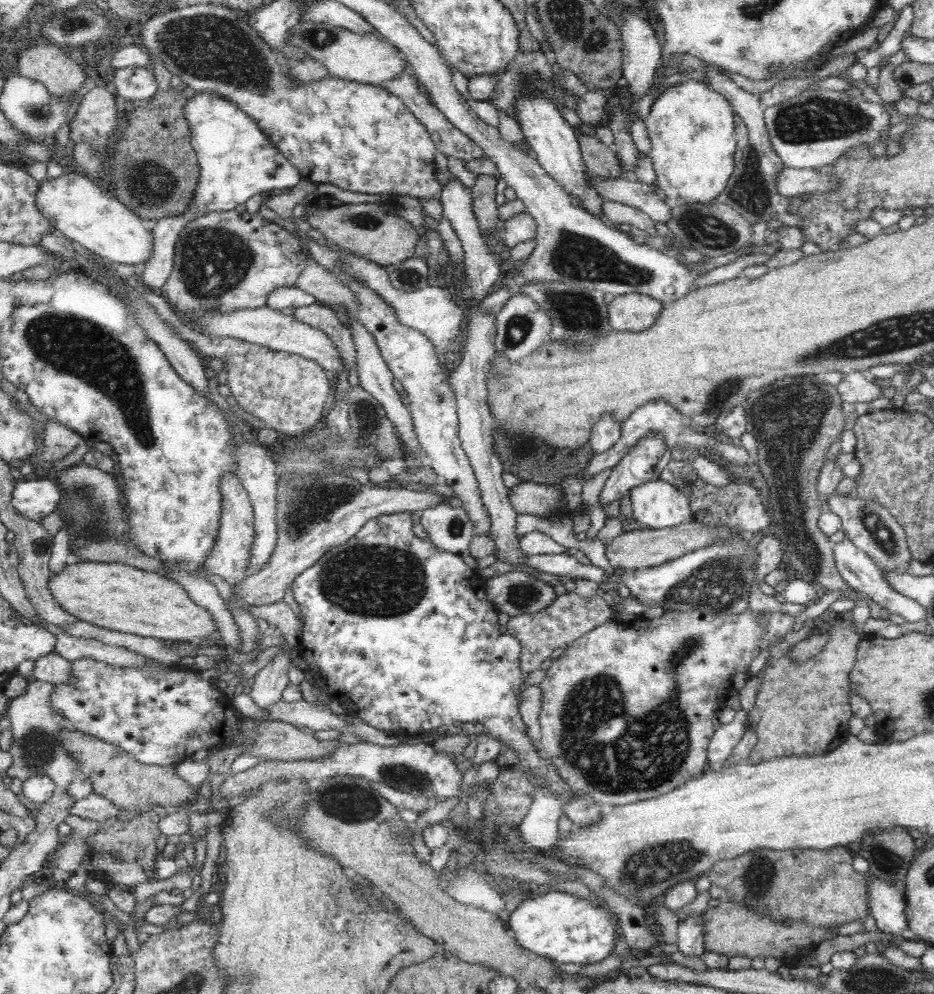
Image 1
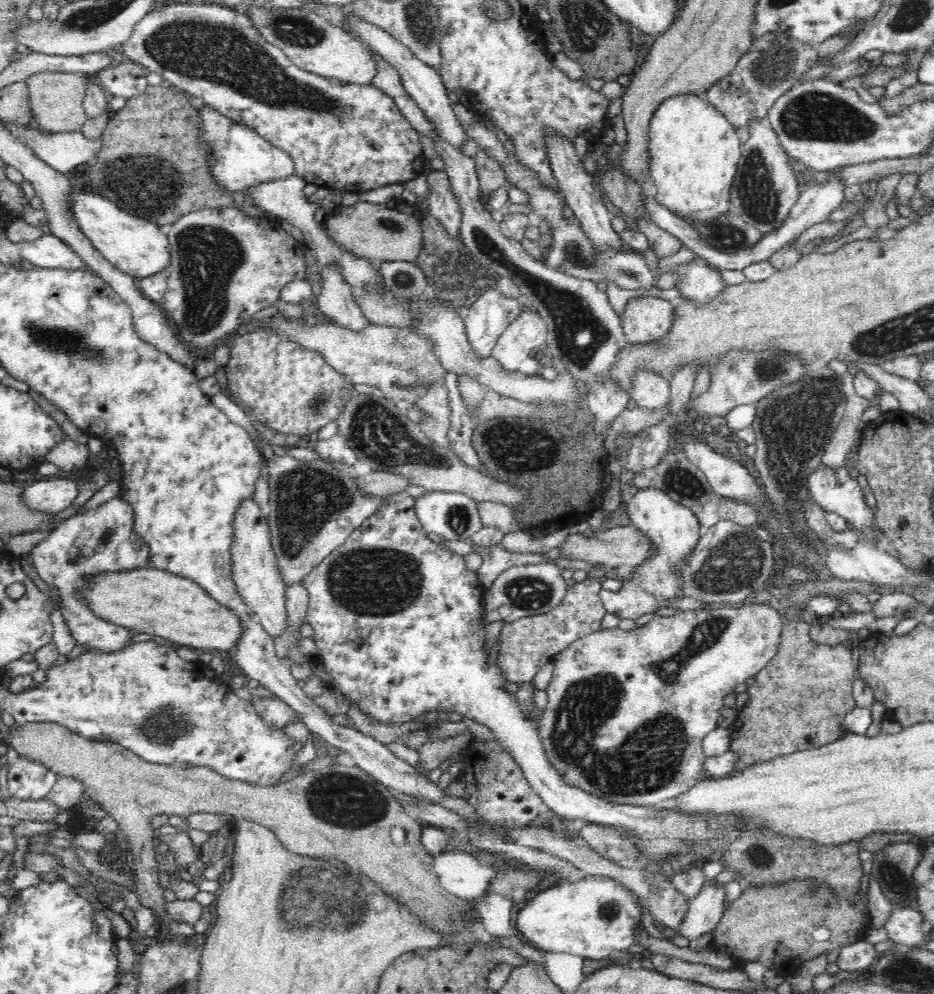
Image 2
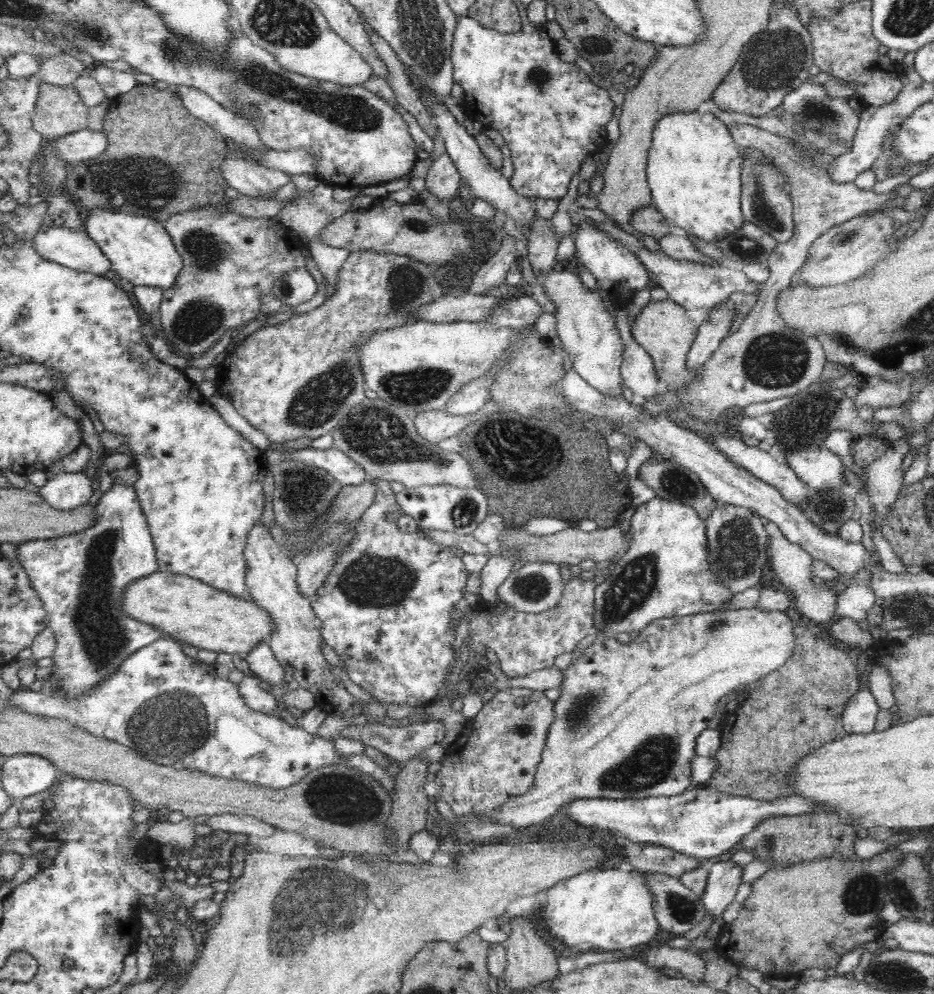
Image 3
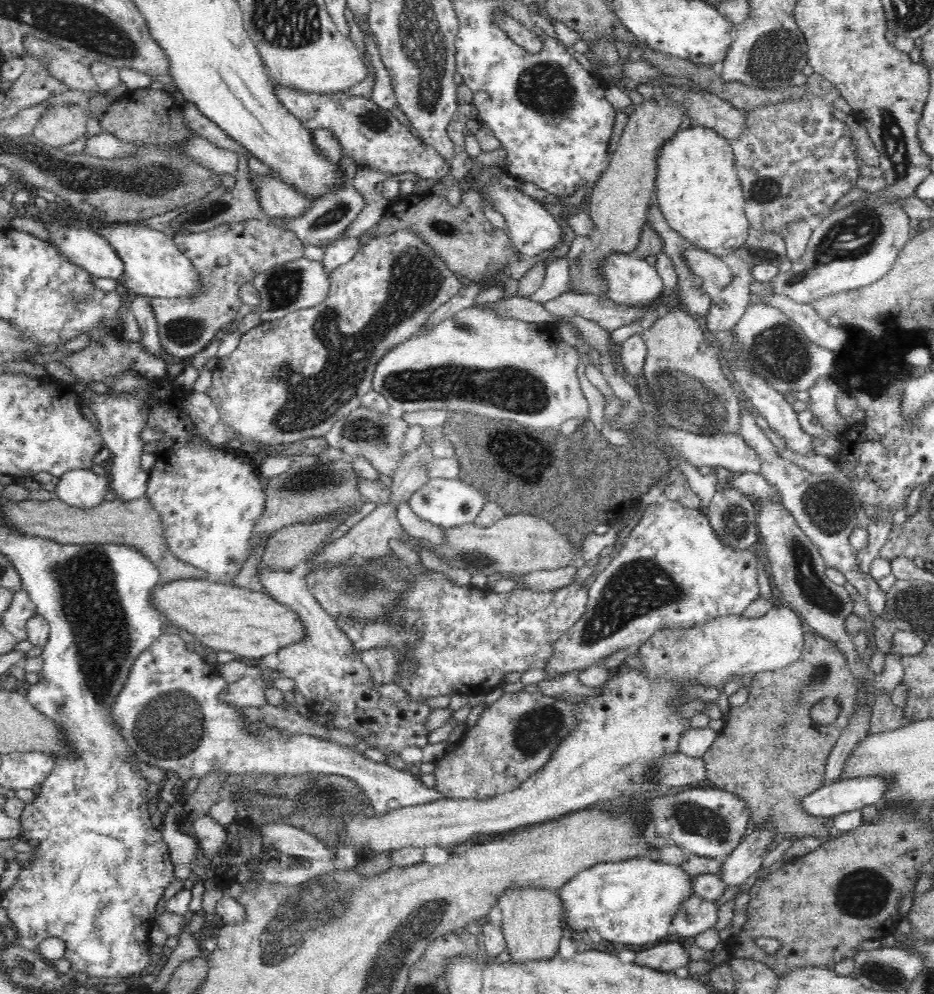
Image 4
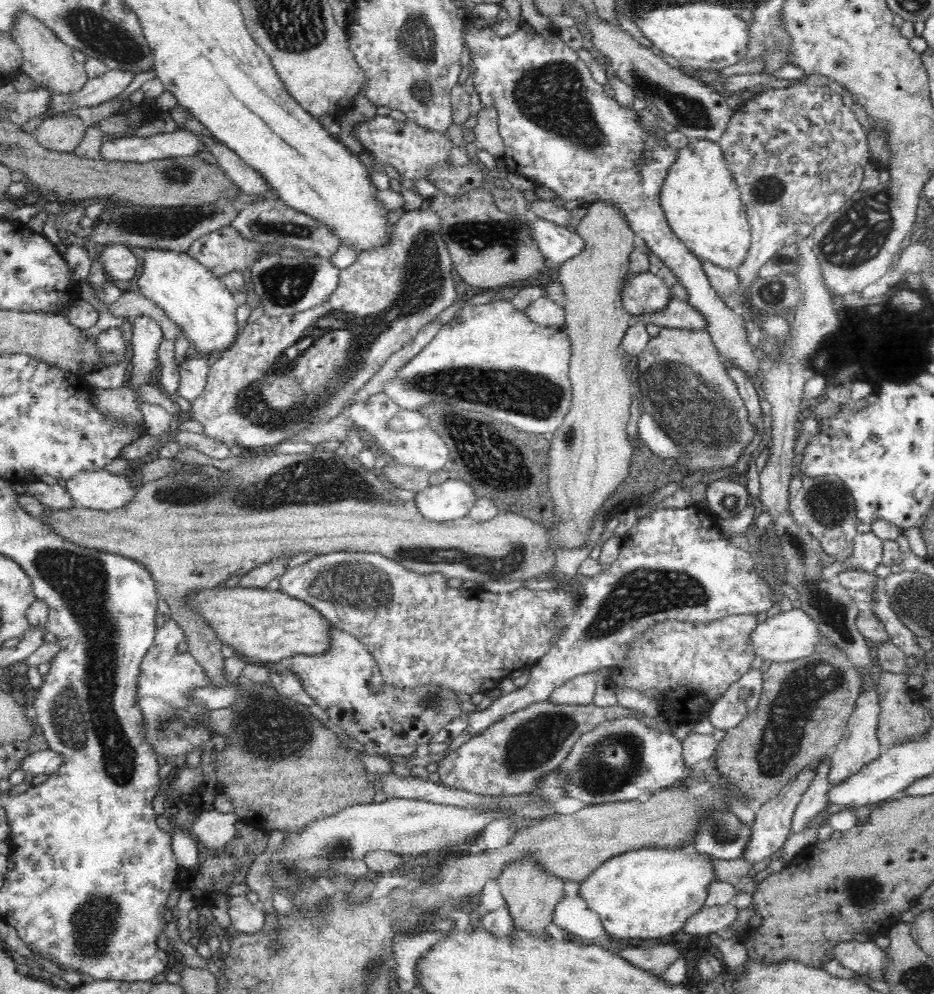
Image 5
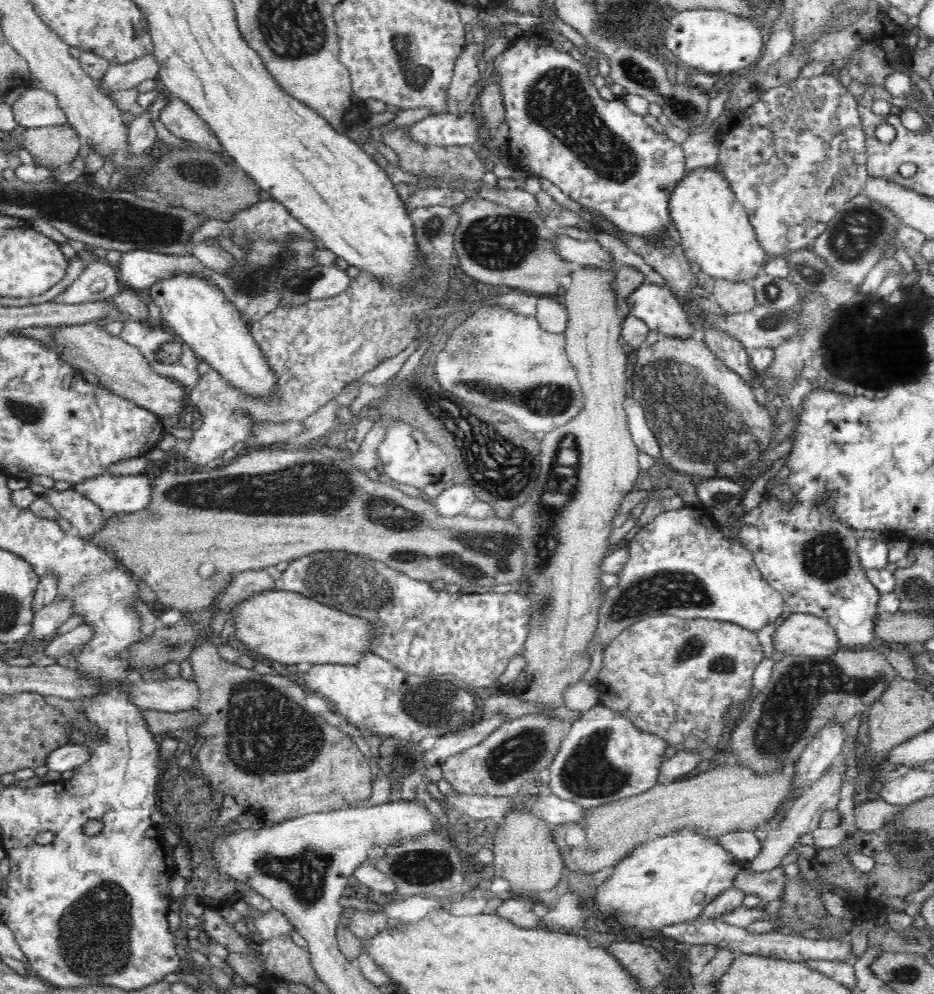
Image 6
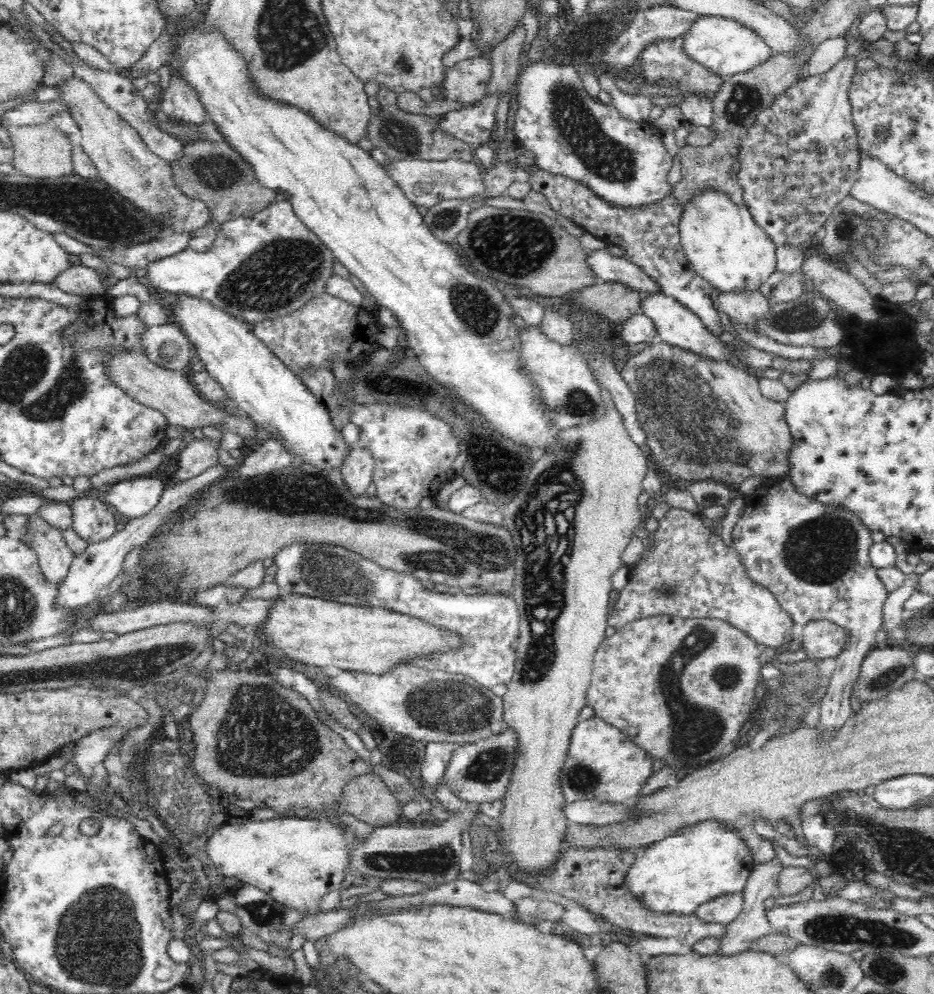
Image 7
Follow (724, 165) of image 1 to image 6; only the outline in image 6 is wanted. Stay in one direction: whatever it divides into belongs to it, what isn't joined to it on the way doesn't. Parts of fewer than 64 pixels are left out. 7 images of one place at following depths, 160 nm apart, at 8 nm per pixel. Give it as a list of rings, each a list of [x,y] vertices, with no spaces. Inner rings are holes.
[[[698,168],[684,176],[674,188],[669,202],[670,216],[680,233],[686,258],[699,266],[701,272],[728,283],[753,281],[764,272],[770,254],[758,241],[746,209],[738,202],[730,183],[719,172]]]

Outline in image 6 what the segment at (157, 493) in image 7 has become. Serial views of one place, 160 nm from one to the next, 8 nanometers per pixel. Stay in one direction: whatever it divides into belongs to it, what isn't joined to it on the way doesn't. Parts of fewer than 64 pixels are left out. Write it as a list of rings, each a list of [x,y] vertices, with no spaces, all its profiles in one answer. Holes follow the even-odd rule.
[[[104,473],[72,488],[110,514],[135,514],[153,504],[153,485],[145,474],[114,476]]]

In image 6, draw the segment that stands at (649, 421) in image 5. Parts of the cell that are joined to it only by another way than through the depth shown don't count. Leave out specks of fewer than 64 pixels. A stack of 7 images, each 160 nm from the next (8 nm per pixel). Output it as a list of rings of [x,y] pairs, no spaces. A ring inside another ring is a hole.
[[[625,394],[622,399],[622,406],[626,413],[627,425],[635,445],[640,452],[658,460],[660,456],[660,447],[650,430],[643,408],[640,403],[630,394]]]

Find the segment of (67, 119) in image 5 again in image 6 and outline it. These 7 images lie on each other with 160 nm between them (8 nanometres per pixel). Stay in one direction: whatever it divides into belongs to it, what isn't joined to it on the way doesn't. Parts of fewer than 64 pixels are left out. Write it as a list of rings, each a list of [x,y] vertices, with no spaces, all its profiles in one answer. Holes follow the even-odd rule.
[[[71,124],[25,128],[19,141],[28,150],[36,168],[59,172],[75,162],[80,152],[80,140]]]

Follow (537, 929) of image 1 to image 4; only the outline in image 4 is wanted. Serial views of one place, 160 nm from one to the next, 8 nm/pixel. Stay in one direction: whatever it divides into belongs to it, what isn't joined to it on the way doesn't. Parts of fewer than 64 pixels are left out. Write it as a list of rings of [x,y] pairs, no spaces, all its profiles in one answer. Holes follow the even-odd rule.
[[[651,857],[602,861],[579,872],[558,893],[564,901],[564,918],[572,930],[598,929],[604,942],[648,944],[664,938],[678,910],[694,896],[694,877],[682,865]]]

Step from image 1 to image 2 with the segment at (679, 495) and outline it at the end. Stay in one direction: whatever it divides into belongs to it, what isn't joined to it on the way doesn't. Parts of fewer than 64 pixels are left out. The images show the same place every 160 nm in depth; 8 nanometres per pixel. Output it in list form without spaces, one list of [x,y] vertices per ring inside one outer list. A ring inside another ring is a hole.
[[[657,488],[639,489],[628,503],[631,524],[646,536],[651,544],[651,554],[634,570],[618,592],[601,589],[599,597],[608,614],[614,614],[620,620],[638,620],[646,614],[654,614],[658,610],[670,608],[672,600],[686,598],[683,571],[690,565],[694,550],[701,540],[701,522],[693,511],[670,499],[665,492]]]

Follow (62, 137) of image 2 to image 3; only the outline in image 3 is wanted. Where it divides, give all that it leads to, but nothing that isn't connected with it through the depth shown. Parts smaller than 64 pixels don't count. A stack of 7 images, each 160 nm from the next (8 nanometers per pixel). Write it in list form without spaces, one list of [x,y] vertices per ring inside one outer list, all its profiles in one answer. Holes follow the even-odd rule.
[[[88,128],[54,140],[52,143],[61,156],[60,161],[66,165],[101,156],[110,146],[108,135],[104,130],[91,131]]]

